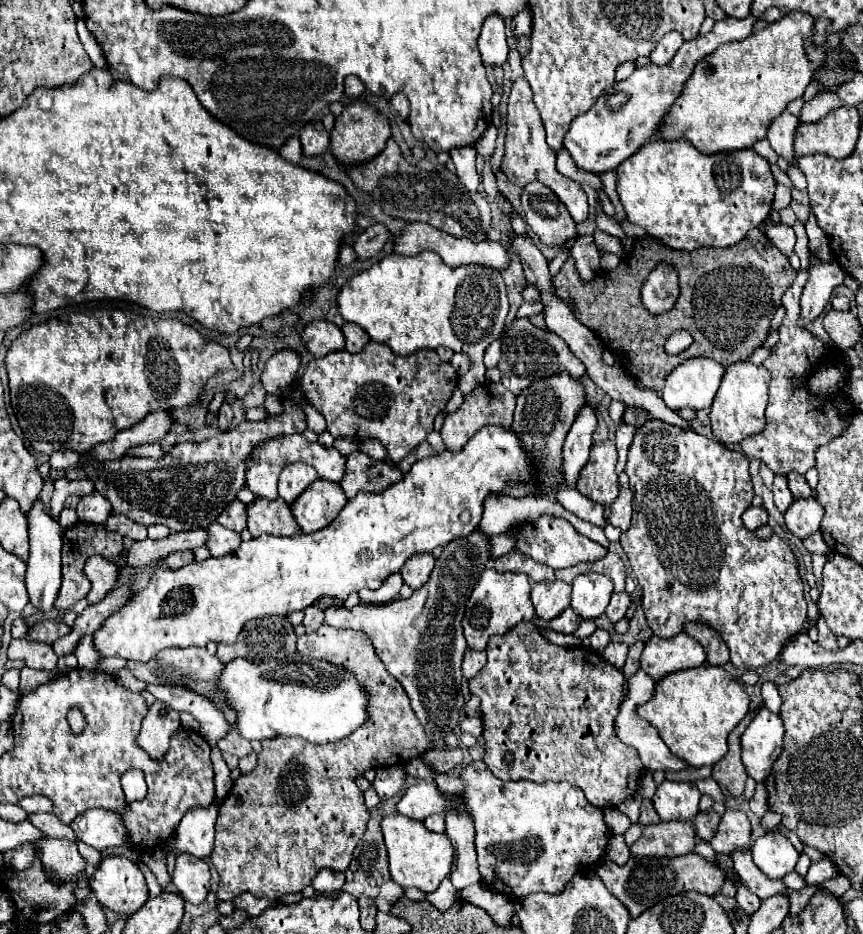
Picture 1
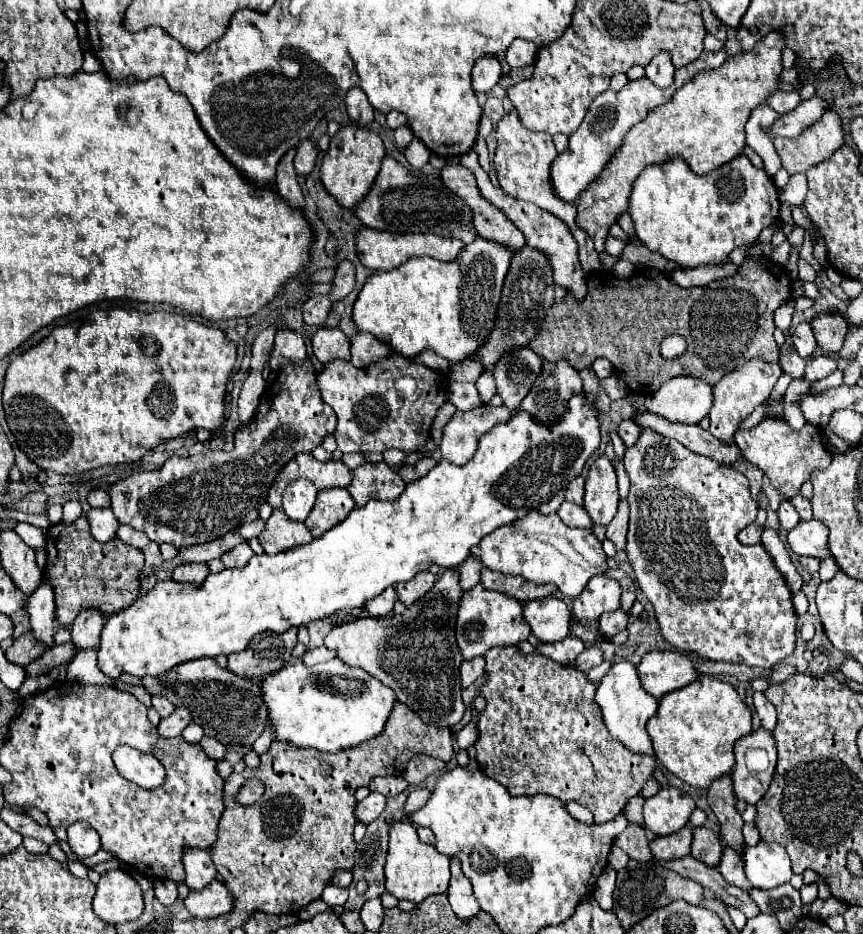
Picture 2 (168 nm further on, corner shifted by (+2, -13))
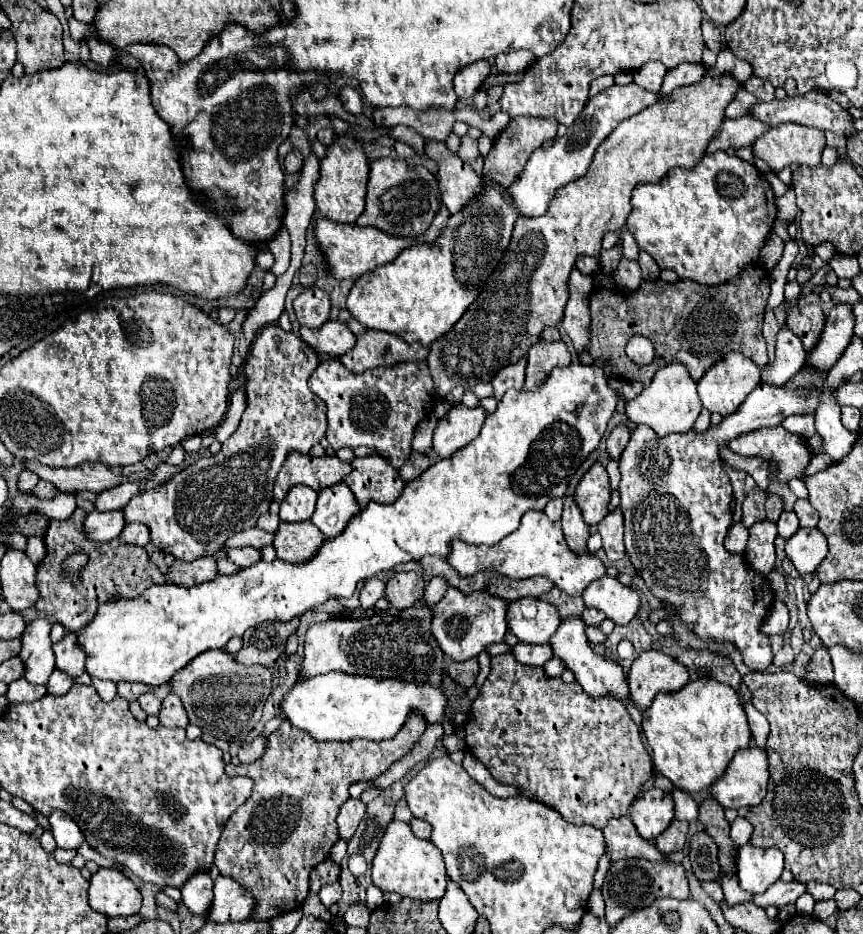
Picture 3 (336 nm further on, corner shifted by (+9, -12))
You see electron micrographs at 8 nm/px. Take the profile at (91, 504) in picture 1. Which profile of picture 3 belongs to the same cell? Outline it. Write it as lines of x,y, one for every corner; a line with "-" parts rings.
93,510
87,514
87,520
85,520
85,532
95,542
107,542
117,538
123,526
125,526
125,520
121,510
115,510
115,512

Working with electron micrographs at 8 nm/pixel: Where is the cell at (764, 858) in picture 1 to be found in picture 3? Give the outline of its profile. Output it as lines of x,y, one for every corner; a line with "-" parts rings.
745,844
737,856
737,878
739,886
751,894
765,892
773,882
781,878
783,852
777,848
755,848

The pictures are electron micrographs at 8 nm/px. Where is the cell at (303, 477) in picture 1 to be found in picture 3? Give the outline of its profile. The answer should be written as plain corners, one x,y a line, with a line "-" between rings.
297,484
281,500
279,518
285,520
285,522
303,522
303,520
309,520
313,510
315,510
315,500
317,500
317,492
313,488

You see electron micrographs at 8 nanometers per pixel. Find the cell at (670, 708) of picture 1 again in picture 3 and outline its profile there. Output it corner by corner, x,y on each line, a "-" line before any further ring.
697,678
687,682
677,692
657,694
651,708
643,712
643,734
653,750
655,770
667,776
677,788
687,792
701,792
705,788
711,788
725,774
727,764
731,762
737,748
747,748
751,740
747,716
737,692
729,684
717,682
713,678

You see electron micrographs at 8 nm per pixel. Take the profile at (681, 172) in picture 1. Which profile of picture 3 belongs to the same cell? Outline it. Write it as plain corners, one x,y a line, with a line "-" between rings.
713,152
693,168
671,168
663,180
637,184
631,196
631,214
627,228
637,240
639,248
649,252
661,270
673,270
679,278
689,278
699,284
715,286
731,280
743,266
757,262
759,250
775,222
775,194
769,184
767,210
767,178
749,162
729,156
727,152

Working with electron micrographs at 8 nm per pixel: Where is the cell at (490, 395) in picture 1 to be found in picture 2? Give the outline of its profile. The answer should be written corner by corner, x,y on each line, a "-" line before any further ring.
482,405
474,411
456,411
454,417
446,423
442,443
440,443
440,453
442,459
454,463
454,465
464,465
474,457
476,445
480,437
490,431
494,425
508,421
510,411
500,405

